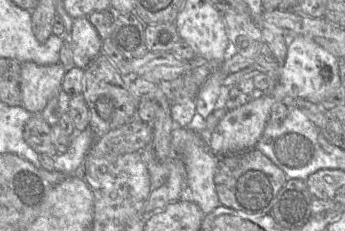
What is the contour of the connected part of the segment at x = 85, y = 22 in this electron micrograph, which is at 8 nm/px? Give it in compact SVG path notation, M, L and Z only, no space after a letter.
M87 17L73 19L70 44L74 65L85 70L101 53L102 39Z

